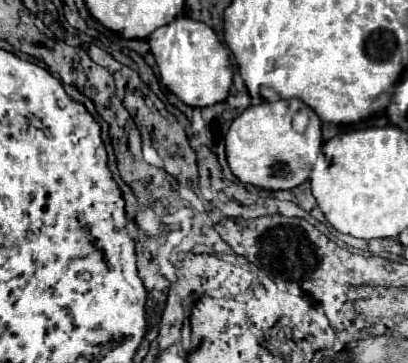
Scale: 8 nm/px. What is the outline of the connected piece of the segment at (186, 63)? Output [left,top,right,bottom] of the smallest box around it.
[148,16,232,108]

